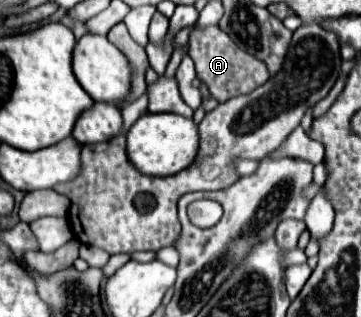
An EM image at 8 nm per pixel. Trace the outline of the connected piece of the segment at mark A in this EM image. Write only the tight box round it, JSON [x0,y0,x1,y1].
[188,27,270,103]

